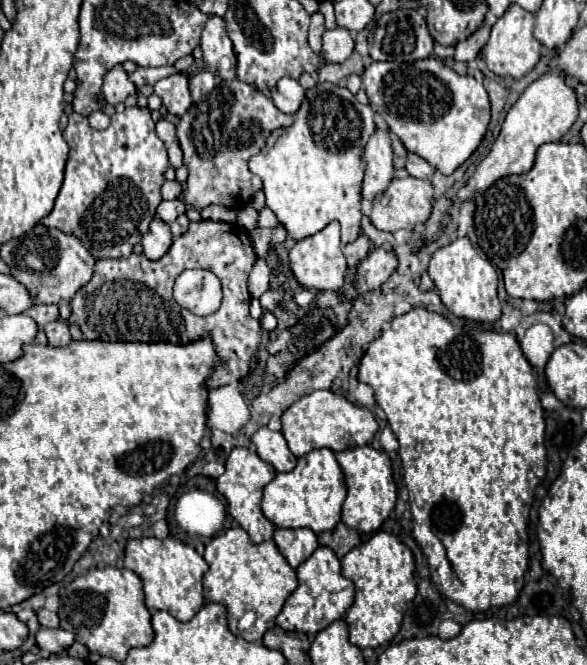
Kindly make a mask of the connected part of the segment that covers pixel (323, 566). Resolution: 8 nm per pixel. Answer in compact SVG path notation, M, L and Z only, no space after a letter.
M317 547L313 555L297 567L299 587L289 595L283 605L283 611L277 617L277 625L285 631L303 631L303 633L319 633L329 623L341 619L347 609L353 605L355 587L353 581L343 577L341 561L337 559L335 551L329 547Z

